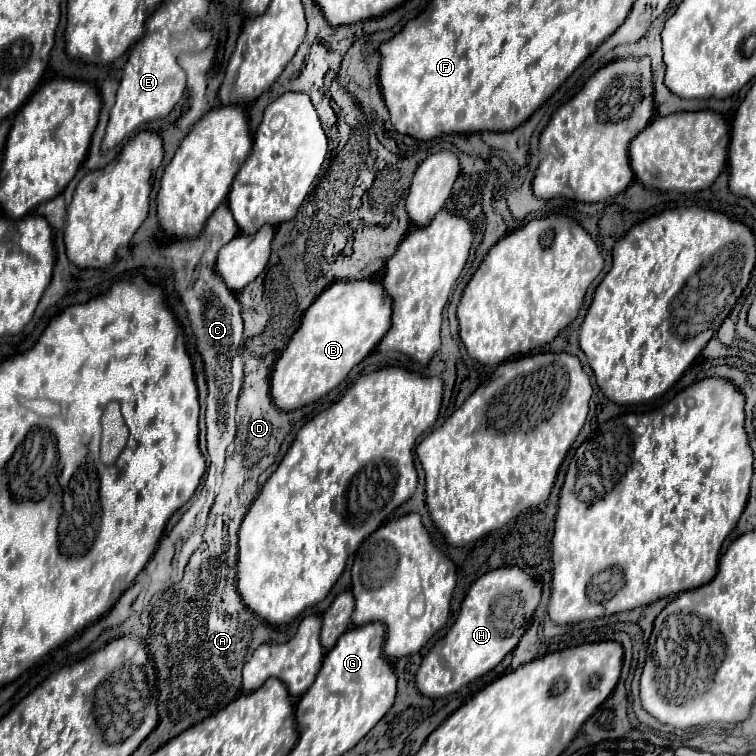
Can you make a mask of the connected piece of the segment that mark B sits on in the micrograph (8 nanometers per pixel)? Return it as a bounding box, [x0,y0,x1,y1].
[271,280,393,410]

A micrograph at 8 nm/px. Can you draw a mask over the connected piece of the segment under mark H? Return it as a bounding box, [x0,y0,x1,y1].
[417,566,541,698]

